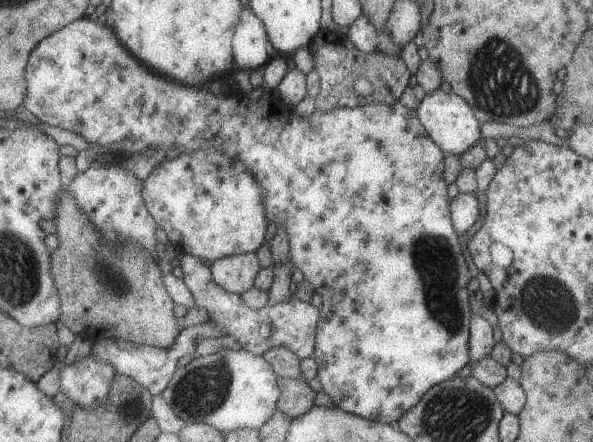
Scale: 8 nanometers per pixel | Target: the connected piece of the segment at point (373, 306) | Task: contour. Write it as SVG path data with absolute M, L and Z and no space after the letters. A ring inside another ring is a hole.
M88 16L75 20L65 28L54 32L35 47L26 70L28 91L24 106L40 122L73 131L84 136L90 143L106 147L113 144L115 154L131 156L135 152L143 152L151 146L164 152L179 146L181 154L214 149L227 153L229 158L238 160L246 166L247 172L258 181L262 189L262 203L266 212L266 220L275 224L281 223L288 236L288 251L293 268L299 268L307 281L322 298L319 310L316 337L312 357L316 362L316 377L322 391L329 396L332 403L345 412L366 418L376 423L392 423L408 408L411 408L419 397L434 384L453 377L458 370L469 363L468 336L470 318L472 317L467 299L467 282L471 277L457 239L458 232L453 228L450 217L449 203L444 179L444 151L442 151L423 128L414 109L407 108L398 101L393 104L365 103L364 105L339 107L330 111L313 111L309 116L301 117L294 113L293 107L279 96L279 92L265 84L252 86L250 92L242 93L238 88L234 93L214 93L210 88L189 86L171 77L162 75L141 66L139 58L135 60L133 53L123 44L113 27L105 26L102 20L93 21Z

